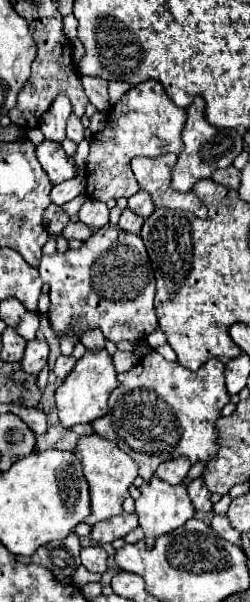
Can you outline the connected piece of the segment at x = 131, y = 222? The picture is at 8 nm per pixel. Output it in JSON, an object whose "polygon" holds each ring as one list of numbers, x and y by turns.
{"polygon":[[128,207,122,211,122,217,120,217,120,221,118,221,118,225,120,225,124,231,130,231,130,233,140,233,142,223,144,223,144,219,142,219,140,215,132,213]]}

